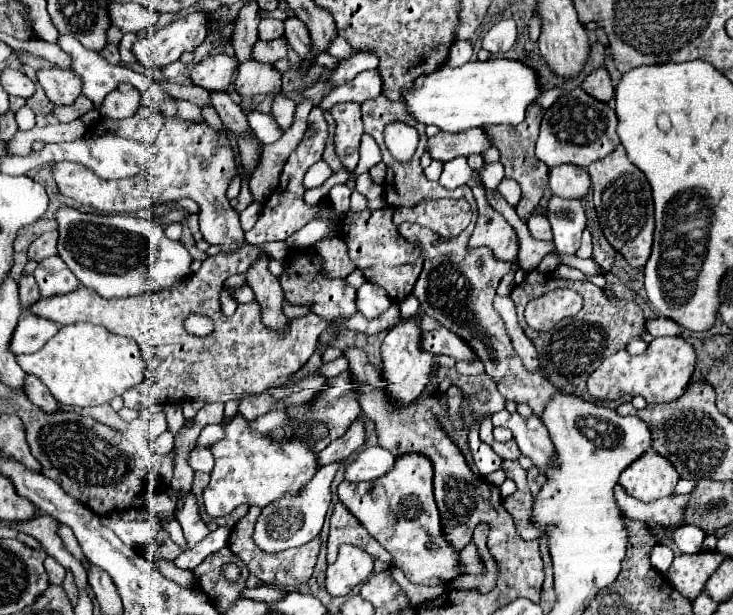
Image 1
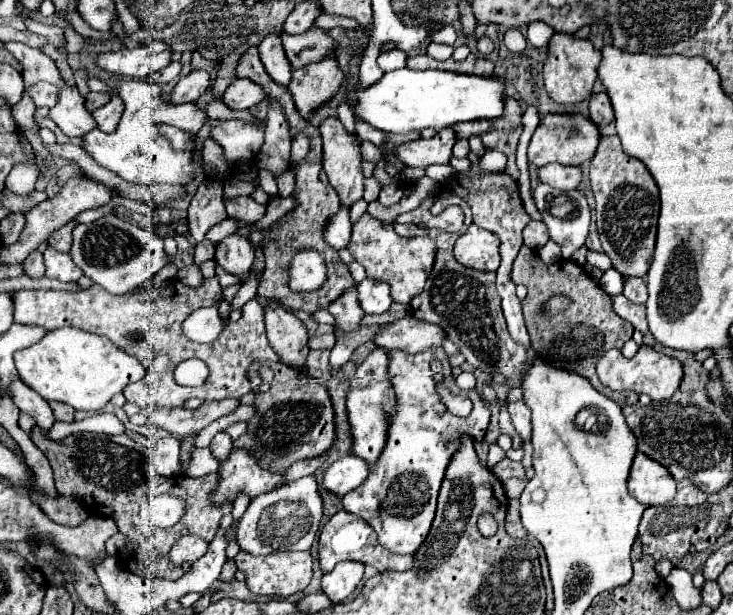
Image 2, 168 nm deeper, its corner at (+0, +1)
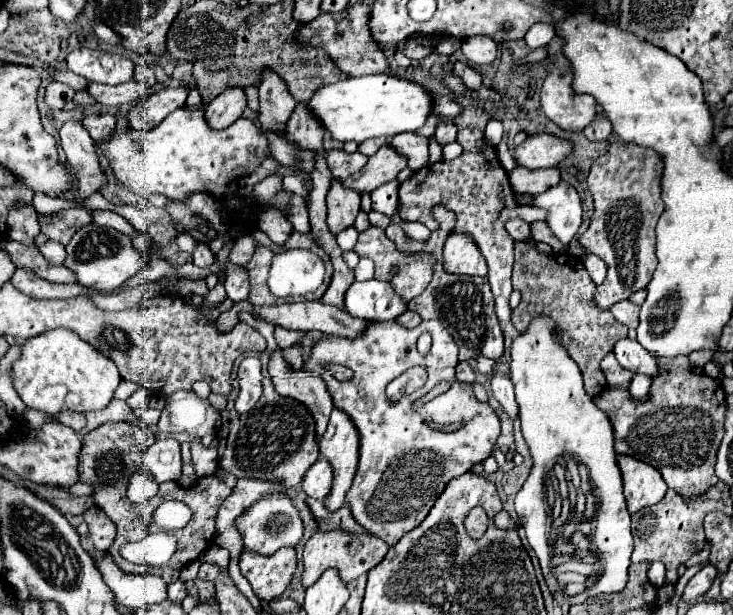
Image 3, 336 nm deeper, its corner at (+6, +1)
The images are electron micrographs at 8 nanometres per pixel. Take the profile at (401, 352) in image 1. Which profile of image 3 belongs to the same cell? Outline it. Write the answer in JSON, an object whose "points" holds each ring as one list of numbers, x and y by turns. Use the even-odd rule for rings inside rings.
{"points":[[334,407,326,433,320,439,320,455,326,457,334,469,334,485,324,505,336,511,344,503,344,495,352,485,358,467,358,429,352,419]]}

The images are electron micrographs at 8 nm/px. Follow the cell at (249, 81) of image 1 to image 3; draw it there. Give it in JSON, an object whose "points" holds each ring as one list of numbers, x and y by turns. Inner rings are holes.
{"points":[[230,87,230,91,222,91,218,99,206,105,204,115,210,127,214,129,224,129,230,123,234,123,238,117,242,117,246,109,246,93,242,87]]}

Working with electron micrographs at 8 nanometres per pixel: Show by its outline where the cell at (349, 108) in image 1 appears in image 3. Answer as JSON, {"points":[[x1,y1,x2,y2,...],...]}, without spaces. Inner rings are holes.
{"points":[[332,179,328,191,328,229,336,235,344,227,352,225,360,209,360,193,348,187,342,187,340,179]]}

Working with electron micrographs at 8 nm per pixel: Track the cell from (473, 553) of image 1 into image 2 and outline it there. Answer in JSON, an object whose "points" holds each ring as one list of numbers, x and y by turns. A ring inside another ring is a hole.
{"points":[[338,511,324,527,318,539,318,561,320,561,320,569,322,573,328,573,334,569,336,563,340,561,358,561,364,565,372,565,378,571,406,571,408,567,412,567,412,555,398,555,392,553,388,549,384,549,378,539,376,533,372,531,372,527,368,527,368,523,364,523,364,519,348,513,348,511]]}

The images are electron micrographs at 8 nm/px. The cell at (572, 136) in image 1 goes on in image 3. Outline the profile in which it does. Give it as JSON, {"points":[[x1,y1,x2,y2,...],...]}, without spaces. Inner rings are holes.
{"points":[[550,133,528,135,528,139,516,147,514,159,526,169,556,167,572,153,572,141]]}

